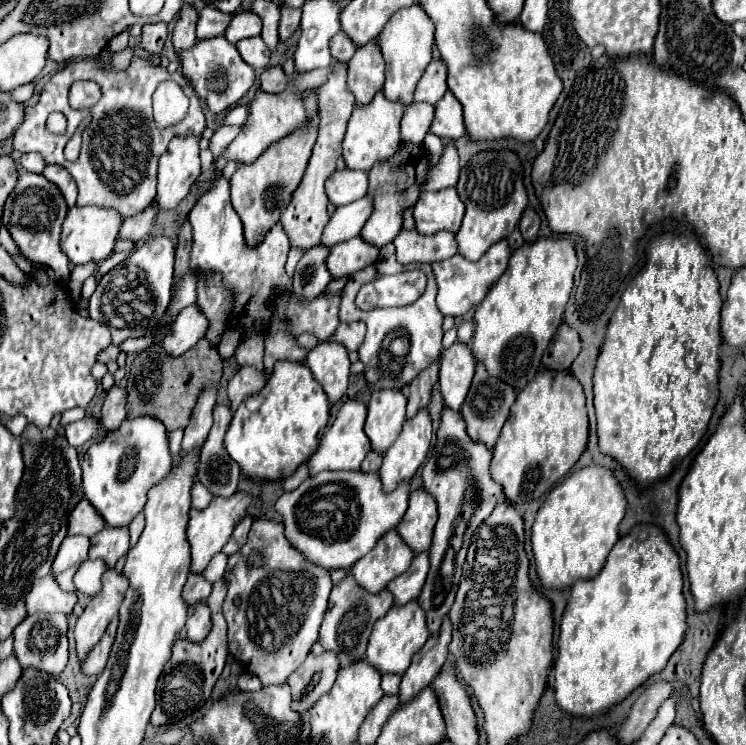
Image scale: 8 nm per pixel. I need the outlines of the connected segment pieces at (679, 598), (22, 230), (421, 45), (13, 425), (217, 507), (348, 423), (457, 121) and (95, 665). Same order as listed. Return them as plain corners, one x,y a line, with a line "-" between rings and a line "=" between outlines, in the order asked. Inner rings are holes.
636,525
628,535
616,541
596,577
580,579
570,589
560,625
558,657
554,661
554,693
558,707
574,717
592,717
608,711
648,677
666,667
670,655
682,643
684,633
686,601
682,595
680,557
660,527
=
24,173
20,175
18,185
6,199
4,215
2,215
2,223
4,227
8,227
22,255
32,263
52,267
56,273
56,279
62,283
66,283
70,277
68,257
60,247
60,231
62,231
62,221
66,219
66,211
68,211
68,205
60,189
52,181
48,181
44,175
=
414,3
412,7
400,9
396,15
392,15
392,19
378,37
378,45
386,59
384,95
392,101
402,101
402,105
406,107
412,103
412,91
416,87
416,79
420,79
428,61
432,59
434,25
430,17
424,13
424,9
418,3
=
20,415
6,419
6,427
8,427
8,431
10,431
14,437
18,437
18,435
22,433
22,429
24,429
24,425
26,425
26,423
28,423
28,421
26,421
26,417
20,417
=
238,491
232,497
214,497
210,501
210,505
202,511
190,509
190,523
188,523
188,541
192,547
192,573
202,573
206,569
206,565
210,563
210,559
220,553
220,549
224,547
224,543
230,539
234,527
248,515
248,507
252,505
254,497
=
356,399
344,401
344,405
336,415
336,421
326,429
318,449
308,459
310,475
318,475
320,471
328,471
328,469
352,469
352,471
360,469
360,463
370,451
370,439
364,433
364,419
366,419
366,405
362,401
=
446,91
446,95
436,103
436,115
430,133
438,135
440,139
452,139
452,141
466,135
462,105
450,91
=
115,616
112,623
108,625
104,637
98,641
96,649
92,649
92,653
88,653
86,663
84,663
84,667
82,667
82,673
84,673
84,675
96,675
96,677
98,677
98,675
104,671
104,665
106,665
108,653
110,653
110,647
112,647
112,643
114,643
118,623
119,617

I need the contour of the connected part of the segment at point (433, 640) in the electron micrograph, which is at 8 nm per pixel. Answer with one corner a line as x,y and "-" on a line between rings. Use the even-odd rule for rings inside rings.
446,617
440,625
440,631
436,635
430,635
428,641
424,643
424,647
412,657
412,663
402,677
400,703
410,701
426,685
430,685
434,681
436,673
442,669
442,665
448,657
450,639
452,639
452,623

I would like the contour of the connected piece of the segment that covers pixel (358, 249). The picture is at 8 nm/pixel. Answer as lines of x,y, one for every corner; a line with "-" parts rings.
354,237
348,241
342,241
330,249
330,257
326,261
332,277
348,277
348,273
360,271
366,265
372,265
372,261
378,261
380,249
374,245
368,245
362,237

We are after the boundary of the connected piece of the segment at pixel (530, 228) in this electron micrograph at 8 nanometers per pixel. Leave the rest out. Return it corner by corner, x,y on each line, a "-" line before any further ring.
528,207
520,219
520,231
524,241
534,241
538,237
538,229
540,229
540,217
532,207

